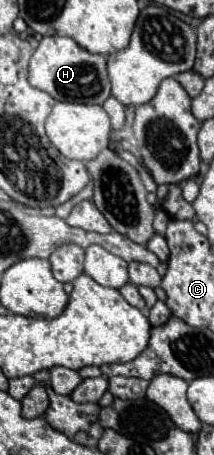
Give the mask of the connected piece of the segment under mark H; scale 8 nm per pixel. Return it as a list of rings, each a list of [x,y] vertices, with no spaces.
[[[57,34],[39,40],[29,62],[29,84],[37,90],[51,94],[55,100],[61,102],[103,104],[111,96],[105,56],[91,54],[81,46],[77,46],[75,40]]]

